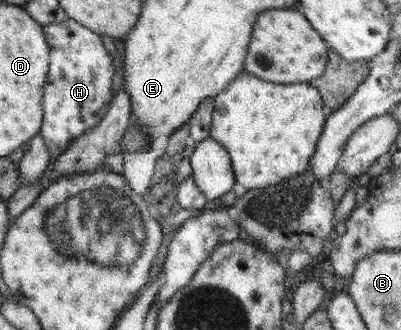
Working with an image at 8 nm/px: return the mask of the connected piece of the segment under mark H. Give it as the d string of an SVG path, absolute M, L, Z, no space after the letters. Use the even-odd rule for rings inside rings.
M74 19L43 25L49 51L49 70L43 95L43 124L40 130L44 144L52 156L58 156L84 131L98 126L104 114L110 108L112 100L112 78L118 72L113 64L113 57L102 44L101 35L92 32Z

